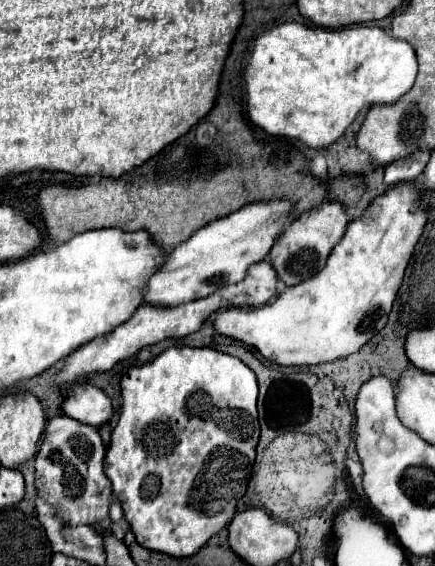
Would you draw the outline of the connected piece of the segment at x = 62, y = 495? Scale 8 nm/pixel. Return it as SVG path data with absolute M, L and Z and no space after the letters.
M57 415L47 421L43 443L35 455L35 487L43 499L59 511L63 523L91 525L101 523L109 515L113 491L103 469L103 457L105 447L95 427L67 415Z

